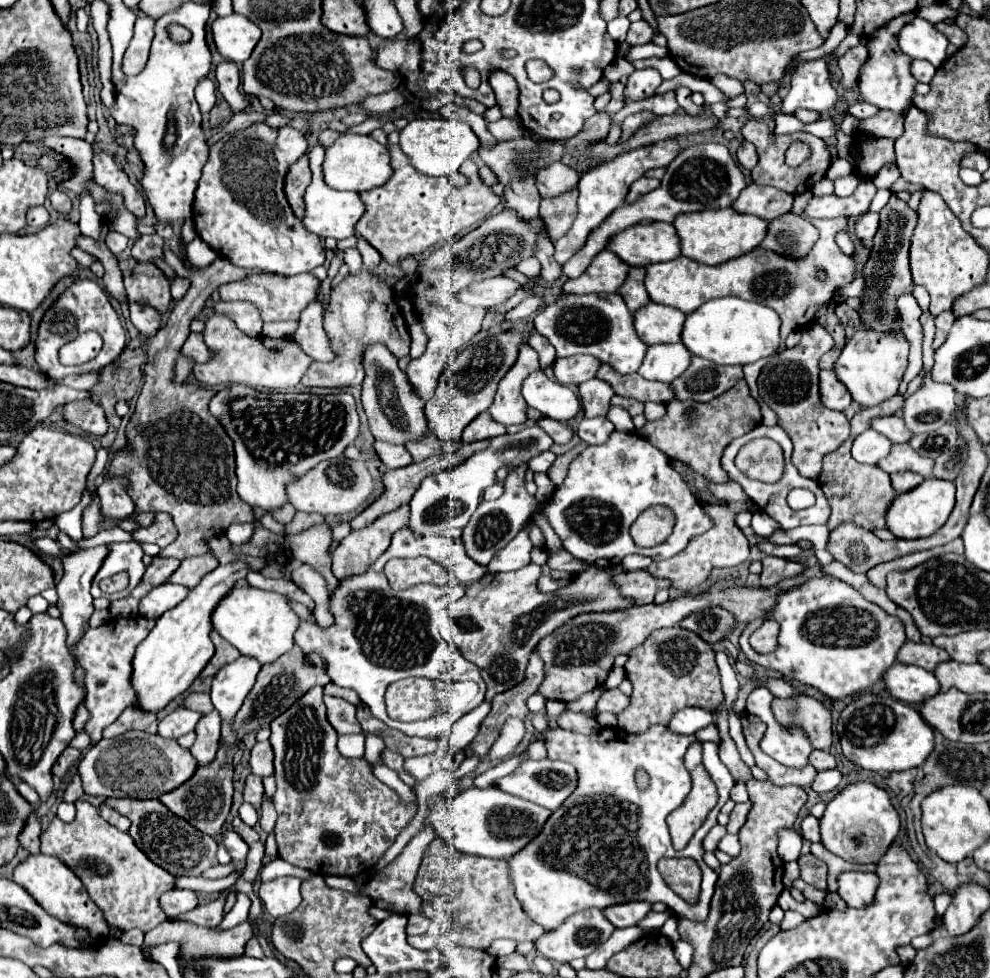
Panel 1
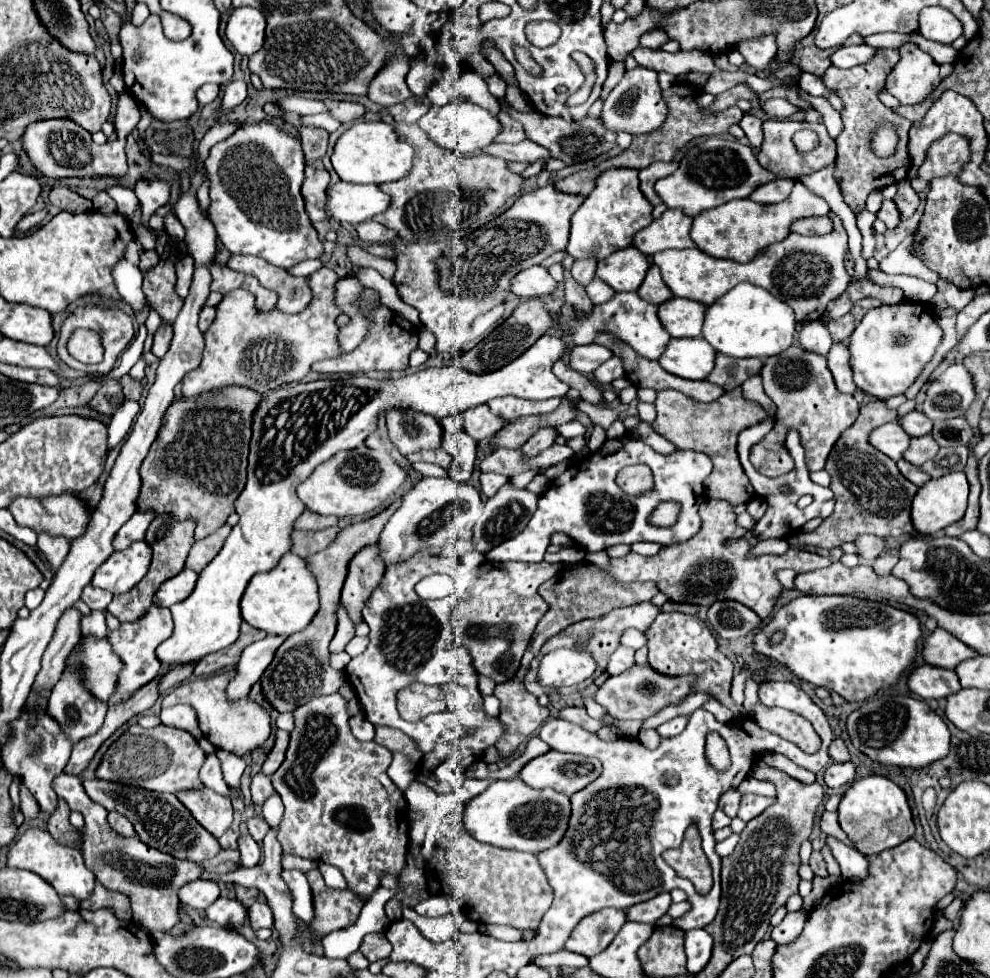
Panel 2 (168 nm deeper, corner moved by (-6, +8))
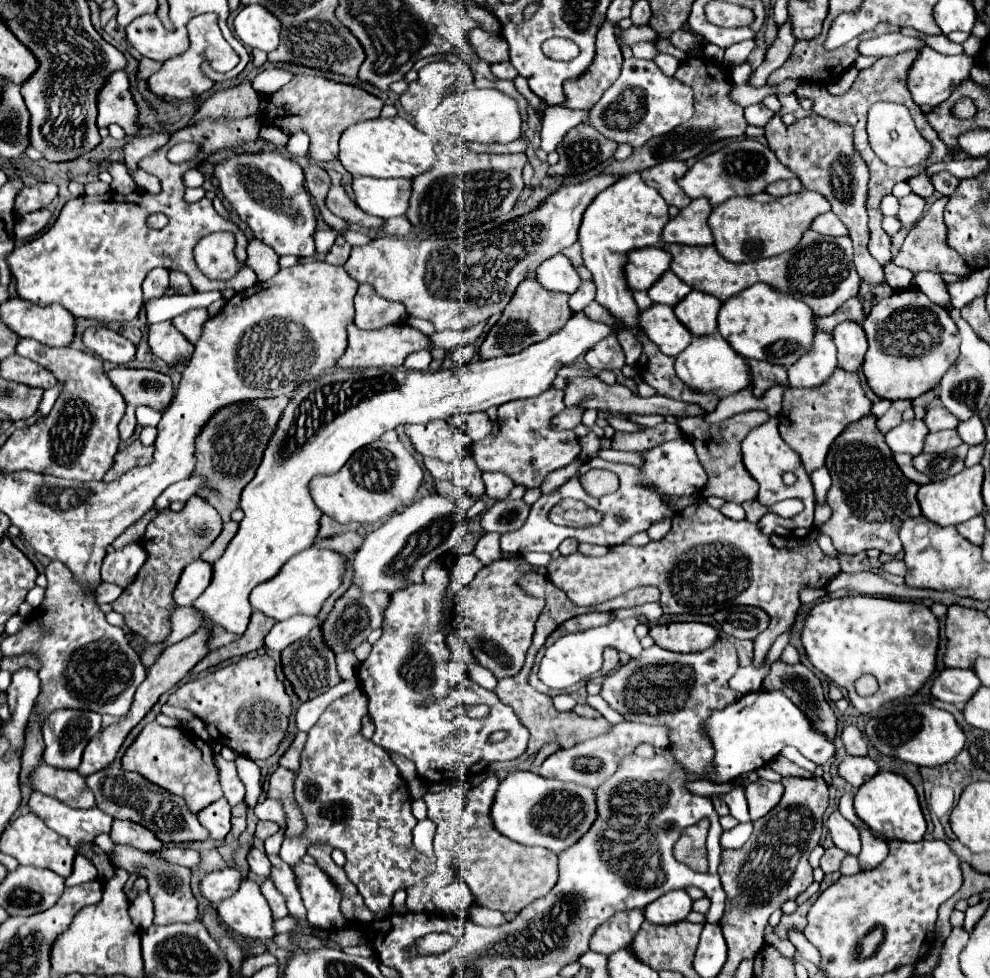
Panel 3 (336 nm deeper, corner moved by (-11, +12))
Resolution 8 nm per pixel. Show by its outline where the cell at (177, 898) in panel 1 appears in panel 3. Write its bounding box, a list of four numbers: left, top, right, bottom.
[200,868,242,904]

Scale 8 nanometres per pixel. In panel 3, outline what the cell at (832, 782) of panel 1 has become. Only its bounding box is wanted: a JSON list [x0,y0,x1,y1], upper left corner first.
[838,756,878,788]

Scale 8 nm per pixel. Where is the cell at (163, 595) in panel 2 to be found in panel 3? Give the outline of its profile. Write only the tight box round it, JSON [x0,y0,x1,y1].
[174,560,212,606]

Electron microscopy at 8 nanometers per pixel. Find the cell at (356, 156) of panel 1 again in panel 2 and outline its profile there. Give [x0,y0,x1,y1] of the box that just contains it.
[331,122,413,184]

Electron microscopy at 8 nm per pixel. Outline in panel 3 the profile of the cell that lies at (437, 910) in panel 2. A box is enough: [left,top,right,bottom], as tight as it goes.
[432,880,474,912]

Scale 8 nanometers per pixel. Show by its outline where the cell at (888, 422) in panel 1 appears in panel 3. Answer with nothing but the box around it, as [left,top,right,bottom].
[924,406,960,432]

